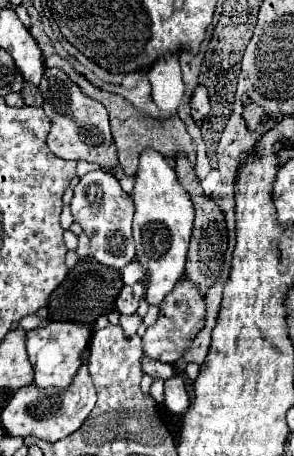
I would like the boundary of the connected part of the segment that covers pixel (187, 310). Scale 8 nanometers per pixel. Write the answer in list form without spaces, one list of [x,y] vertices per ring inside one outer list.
[[[183,277],[183,281],[175,285],[171,295],[167,295],[167,301],[163,301],[159,321],[153,327],[147,327],[143,335],[145,355],[161,363],[175,363],[177,359],[183,357],[185,349],[189,347],[189,341],[197,335],[197,331],[203,325],[205,325],[205,297],[199,291],[195,291],[195,287]]]

